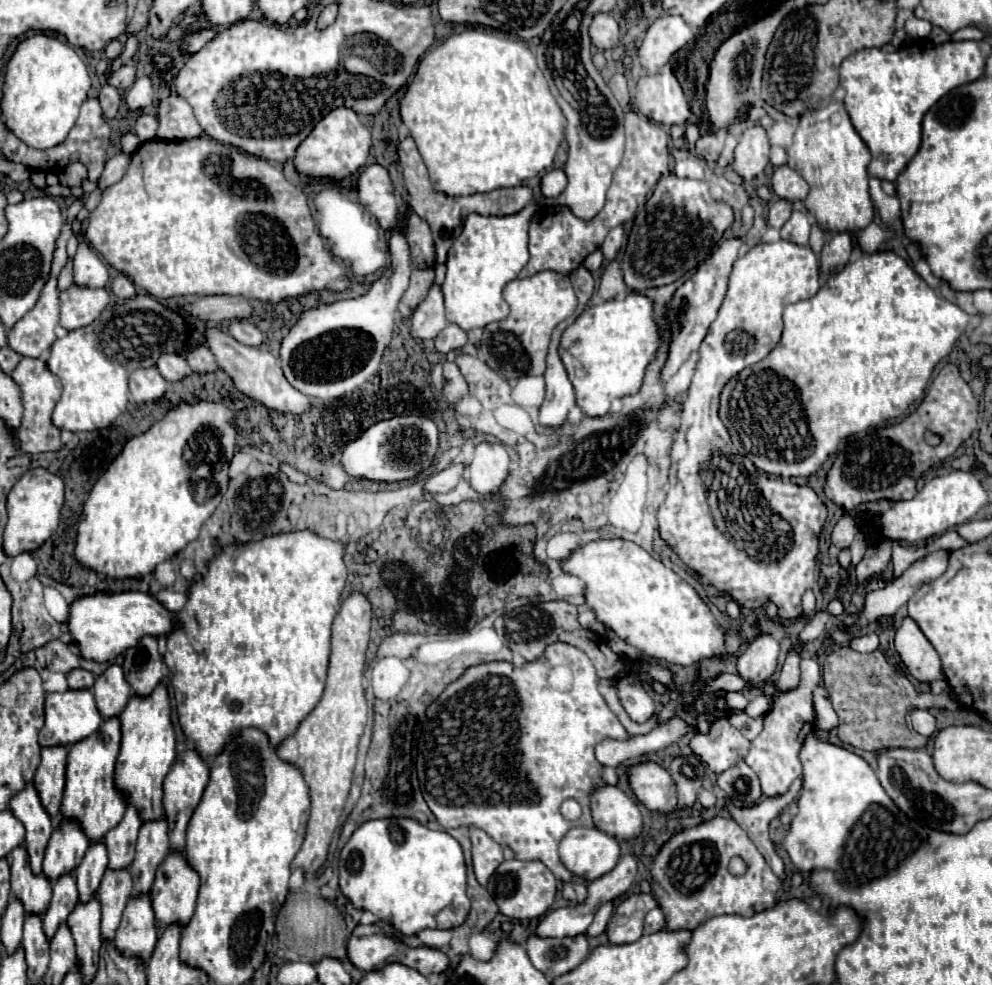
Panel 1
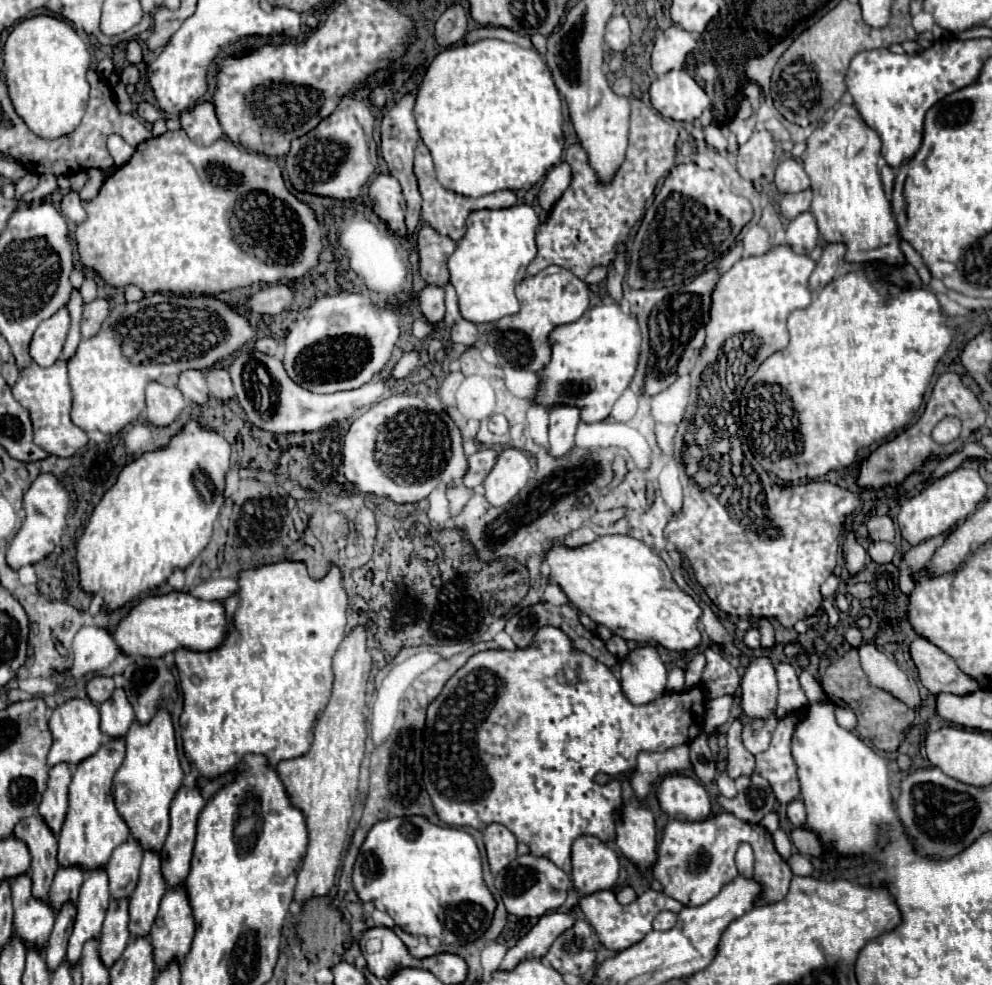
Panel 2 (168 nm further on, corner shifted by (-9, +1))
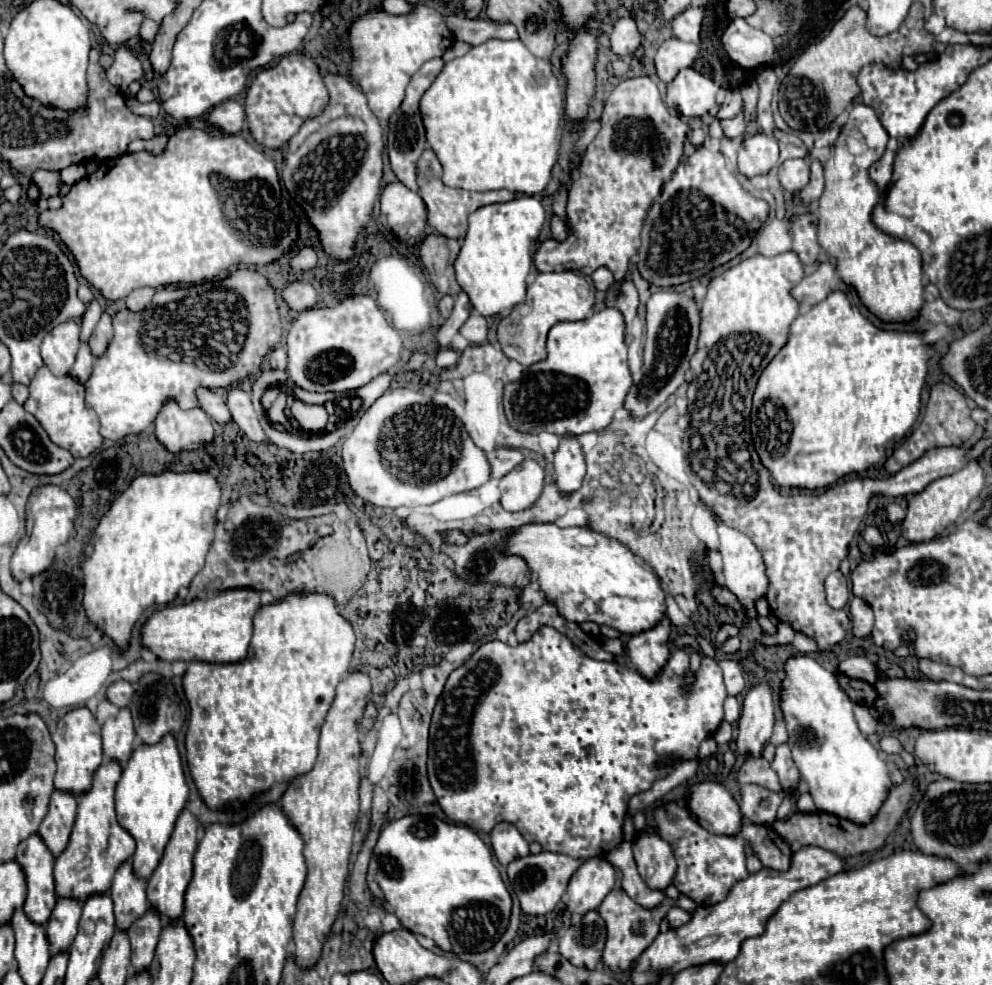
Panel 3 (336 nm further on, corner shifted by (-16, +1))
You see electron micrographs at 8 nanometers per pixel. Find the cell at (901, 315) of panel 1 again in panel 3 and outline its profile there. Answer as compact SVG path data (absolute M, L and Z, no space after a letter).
M832 292L824 302L818 306L812 306L808 312L800 314L792 326L788 342L782 346L782 350L772 358L772 362L764 368L756 392L754 392L754 406L752 406L752 442L754 448L762 460L762 464L768 468L772 480L782 488L806 488L806 490L820 490L836 484L844 476L854 472L864 472L870 466L876 466L882 458L886 458L886 452L900 444L906 436L906 432L912 428L912 424L918 418L920 412L920 392L926 378L926 362L932 356L930 346L924 346L922 334L914 332L894 332L894 330L878 330L874 324L870 324L856 306L850 306L848 298L842 292Z

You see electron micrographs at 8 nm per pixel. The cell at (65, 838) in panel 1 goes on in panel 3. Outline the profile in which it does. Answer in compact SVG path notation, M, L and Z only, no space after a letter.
M60 898L56 902L52 916L46 924L50 956L68 952L68 948L76 936L76 930L78 930L80 914L82 914L82 902L78 902L74 898Z

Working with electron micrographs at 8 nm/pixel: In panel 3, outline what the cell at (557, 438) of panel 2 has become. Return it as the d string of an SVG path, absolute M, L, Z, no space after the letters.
M564 436L554 454L554 474L560 494L568 496L582 486L586 474L586 462L582 448L574 436Z

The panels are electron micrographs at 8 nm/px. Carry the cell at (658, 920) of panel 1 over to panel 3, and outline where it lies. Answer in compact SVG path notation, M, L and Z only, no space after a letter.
M670 908L666 918L672 928L680 928L680 926L688 924L688 920L692 918L692 912L684 912L684 908Z

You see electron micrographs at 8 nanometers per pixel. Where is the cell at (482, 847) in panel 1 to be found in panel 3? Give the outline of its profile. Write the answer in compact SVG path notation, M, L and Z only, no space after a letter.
M500 822L490 832L492 848L502 866L508 866L512 860L520 856L528 856L528 842L522 838L522 834L516 830L516 826L508 822Z

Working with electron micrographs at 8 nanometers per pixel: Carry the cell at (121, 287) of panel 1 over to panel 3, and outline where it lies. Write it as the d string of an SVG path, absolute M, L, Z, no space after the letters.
M138 288L138 290L134 290L134 292L126 298L126 308L132 310L132 312L144 310L144 308L150 304L154 292L156 292L154 288Z

